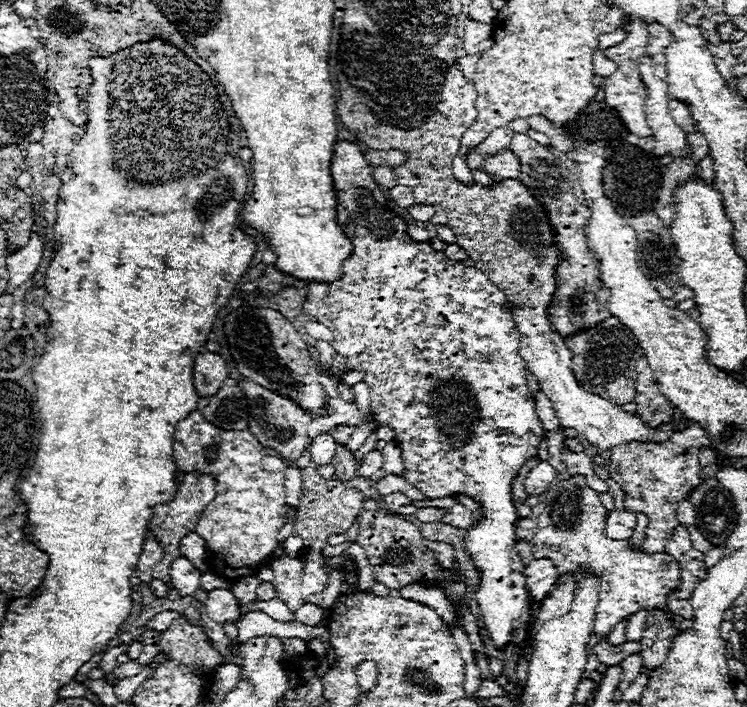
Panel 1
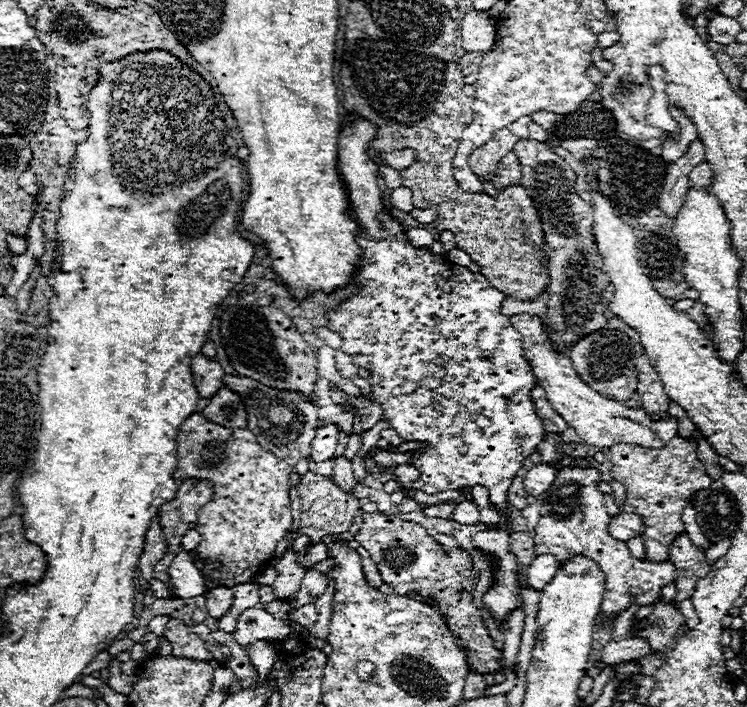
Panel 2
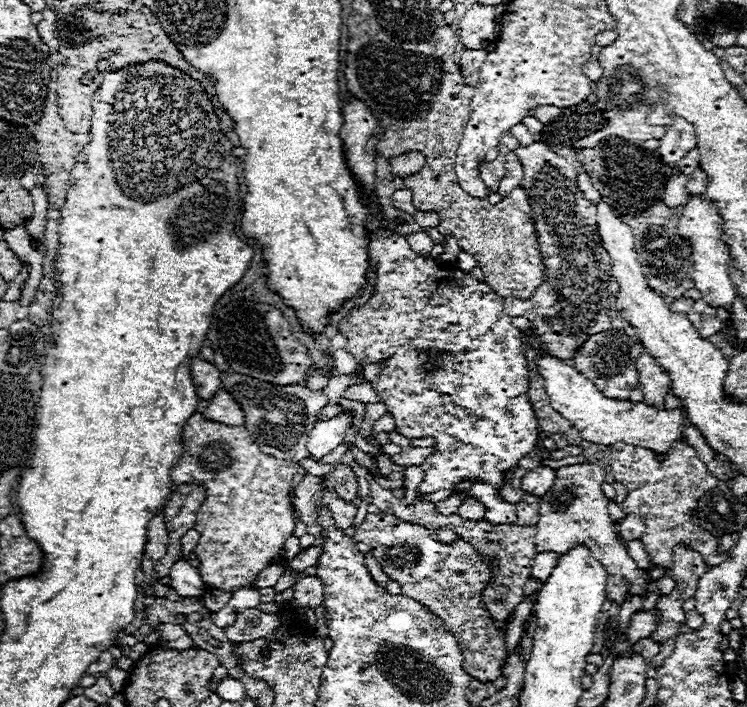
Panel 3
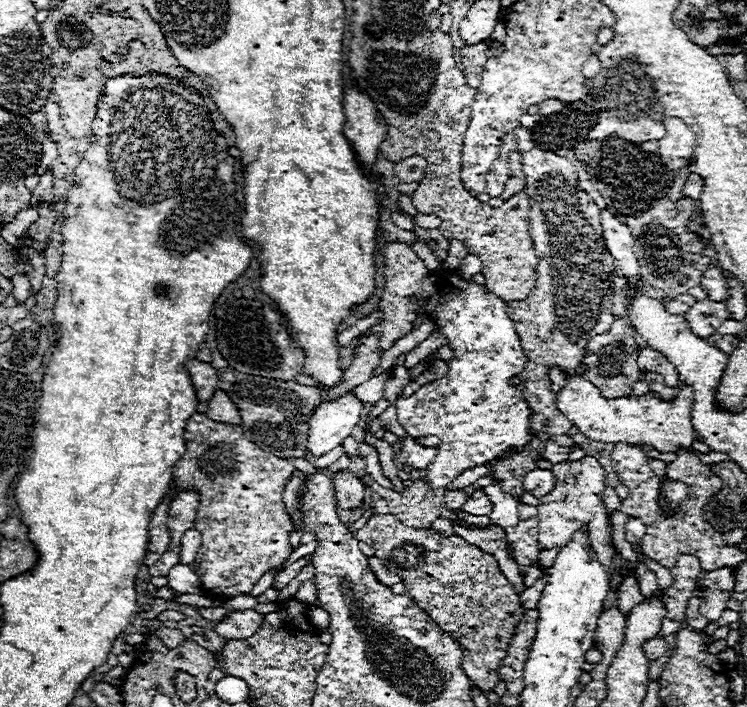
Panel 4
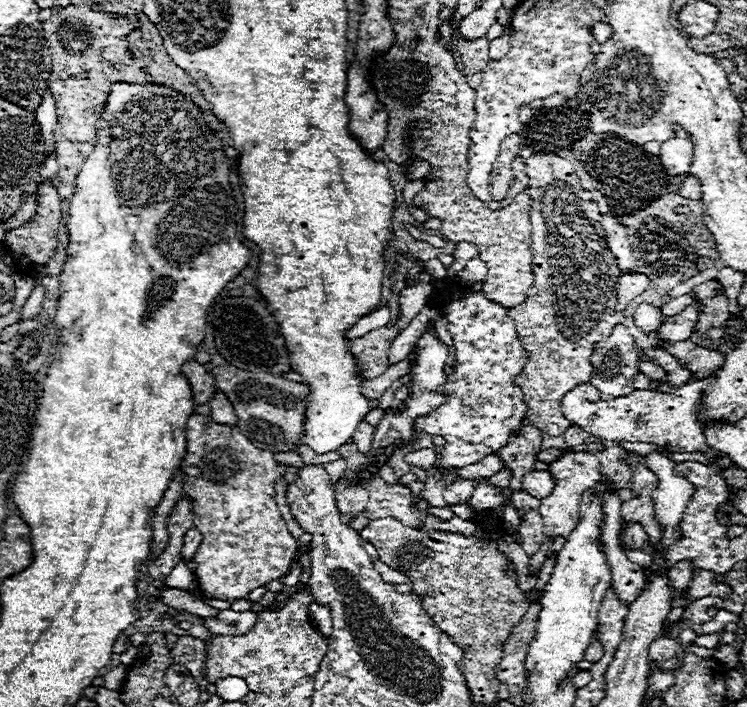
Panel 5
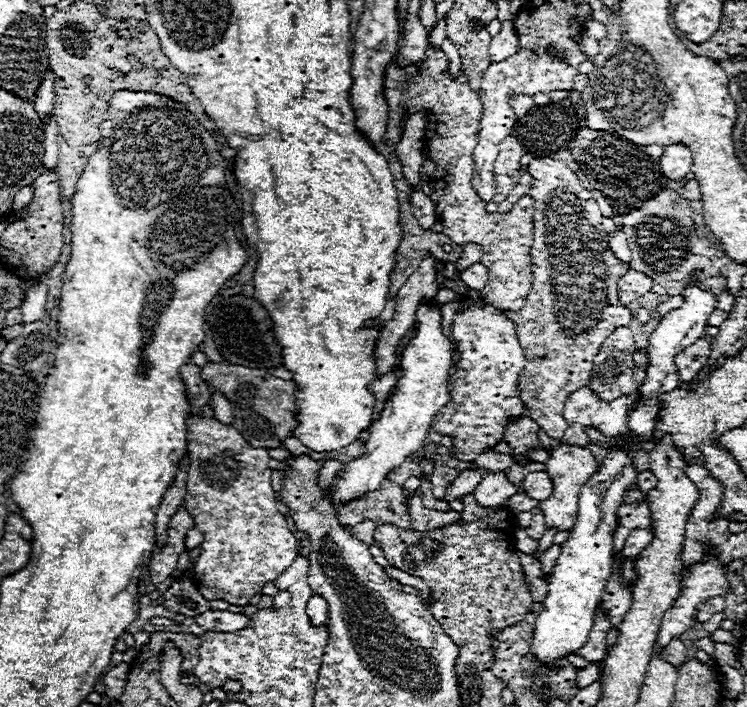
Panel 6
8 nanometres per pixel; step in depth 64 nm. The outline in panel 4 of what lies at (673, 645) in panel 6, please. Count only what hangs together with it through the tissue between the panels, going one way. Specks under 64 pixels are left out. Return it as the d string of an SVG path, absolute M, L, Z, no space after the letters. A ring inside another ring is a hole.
M652 638L652 640L644 642L644 656L648 660L656 660L656 658L664 656L666 650L670 650L670 646L664 640L660 640L660 638Z

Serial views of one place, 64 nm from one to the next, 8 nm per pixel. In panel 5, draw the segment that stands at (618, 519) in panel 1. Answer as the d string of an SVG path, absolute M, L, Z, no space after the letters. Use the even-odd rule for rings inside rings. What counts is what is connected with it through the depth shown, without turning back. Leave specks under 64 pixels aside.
M628 524L624 540L626 540L626 546L628 546L628 548L636 548L636 550L642 550L642 548L646 546L648 534L644 532L642 524Z

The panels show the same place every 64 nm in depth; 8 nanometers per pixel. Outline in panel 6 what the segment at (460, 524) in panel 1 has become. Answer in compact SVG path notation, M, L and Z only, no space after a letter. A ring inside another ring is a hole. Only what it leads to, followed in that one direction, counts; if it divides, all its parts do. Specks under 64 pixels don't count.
M492 472L492 474L486 474L484 480L476 486L474 498L482 508L494 508L494 506L502 506L516 492L518 492L518 486L510 484L504 472Z

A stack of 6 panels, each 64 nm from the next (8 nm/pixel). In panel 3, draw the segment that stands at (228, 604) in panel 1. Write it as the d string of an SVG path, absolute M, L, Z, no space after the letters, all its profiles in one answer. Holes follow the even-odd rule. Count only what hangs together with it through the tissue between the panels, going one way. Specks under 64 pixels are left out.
M210 590L204 594L204 604L206 608L214 614L218 610L222 610L232 598L232 592L224 592L224 590Z

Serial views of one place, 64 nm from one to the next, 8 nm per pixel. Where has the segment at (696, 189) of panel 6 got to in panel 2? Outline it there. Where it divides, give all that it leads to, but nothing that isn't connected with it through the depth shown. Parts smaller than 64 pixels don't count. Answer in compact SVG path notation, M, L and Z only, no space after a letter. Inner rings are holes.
M700 162L692 174L690 174L690 186L694 188L706 188L712 182L712 170L708 162Z

